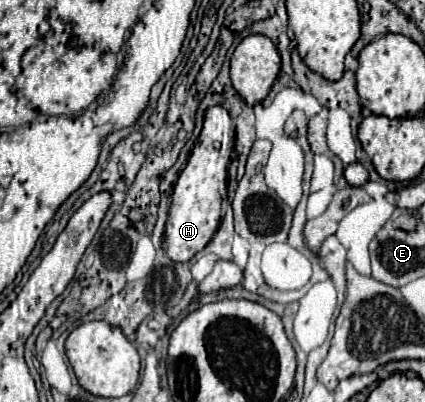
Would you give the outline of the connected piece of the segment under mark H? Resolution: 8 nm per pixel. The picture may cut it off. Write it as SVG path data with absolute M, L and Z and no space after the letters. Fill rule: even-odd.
M214 106L206 110L204 128L194 144L188 164L178 176L172 192L172 204L168 212L164 250L174 262L192 260L214 236L222 218L222 200L226 198L226 178L230 152L234 148L234 124L226 108Z

